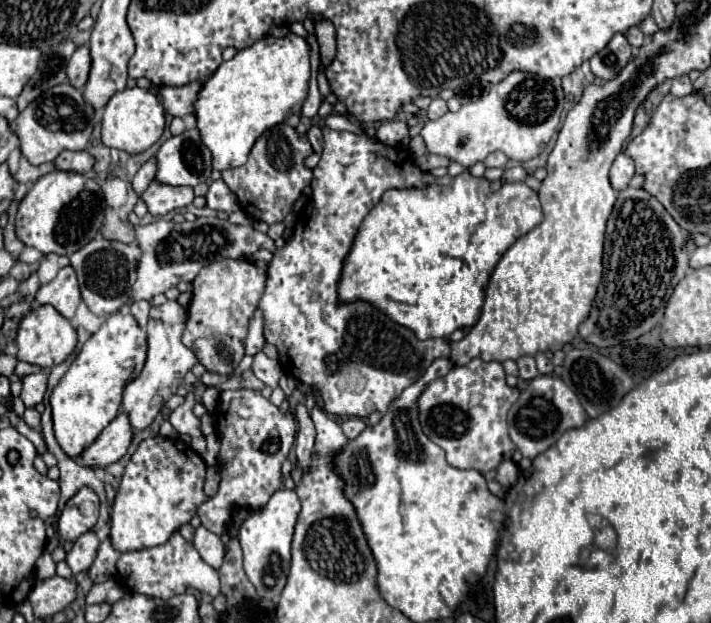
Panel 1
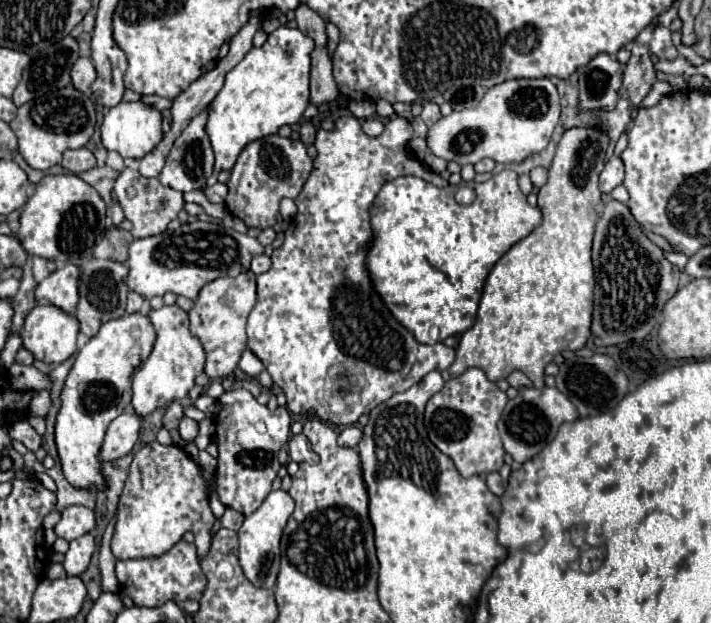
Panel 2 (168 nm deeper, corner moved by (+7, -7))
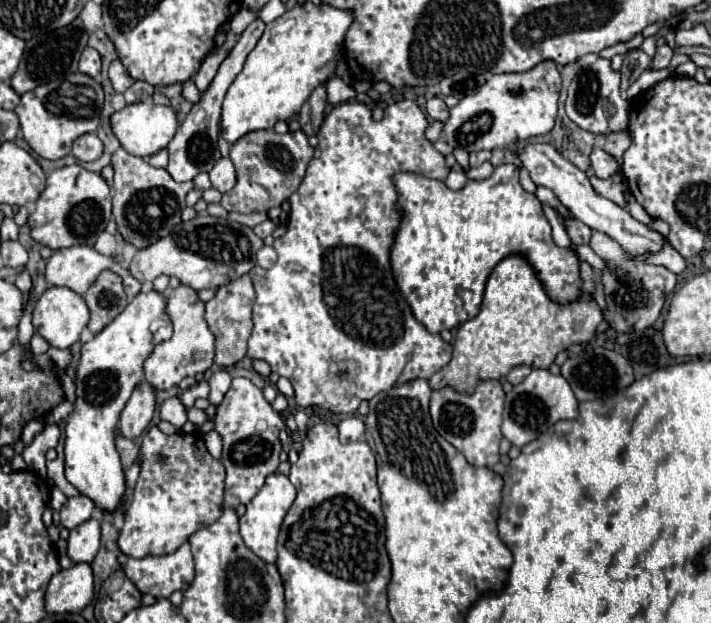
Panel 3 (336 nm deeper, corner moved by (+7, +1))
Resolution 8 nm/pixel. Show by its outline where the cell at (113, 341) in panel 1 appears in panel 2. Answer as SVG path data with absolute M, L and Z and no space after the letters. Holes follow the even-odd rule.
M134 312L100 326L98 334L78 350L74 366L62 390L62 406L56 418L56 446L62 472L74 488L106 490L100 448L108 424L120 416L132 400L132 374L148 358L148 340L154 340L154 326L148 316Z

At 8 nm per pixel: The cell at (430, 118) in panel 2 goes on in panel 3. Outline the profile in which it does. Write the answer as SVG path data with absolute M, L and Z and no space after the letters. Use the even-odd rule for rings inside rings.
M434 96L426 102L426 110L428 110L428 116L432 120L440 120L444 122L448 118L448 106L444 104L444 100L440 96Z

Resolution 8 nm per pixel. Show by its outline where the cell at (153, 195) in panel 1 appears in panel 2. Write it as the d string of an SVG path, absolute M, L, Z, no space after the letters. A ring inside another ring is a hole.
M124 168L120 172L120 176L116 178L114 184L114 194L124 210L126 220L132 222L132 230L130 234L138 240L138 238L148 238L148 236L156 236L162 234L166 230L166 226L178 216L178 212L184 208L184 198L182 192L176 192L168 186L162 186L158 182L158 178L144 178L140 176L138 170L134 168Z

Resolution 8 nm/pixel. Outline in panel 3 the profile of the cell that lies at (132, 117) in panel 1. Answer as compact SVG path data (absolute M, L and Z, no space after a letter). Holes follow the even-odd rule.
M138 102L138 104L128 104L120 112L114 112L110 116L112 132L120 140L122 148L134 156L148 158L156 154L158 150L166 148L168 142L172 140L176 132L176 114L168 106L158 106L154 102Z

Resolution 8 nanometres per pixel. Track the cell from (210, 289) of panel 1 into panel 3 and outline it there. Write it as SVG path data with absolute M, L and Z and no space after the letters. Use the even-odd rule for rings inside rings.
M248 274L230 280L228 284L220 286L214 294L212 300L206 302L204 308L204 320L208 324L208 328L212 330L212 334L216 336L216 358L214 362L222 368L236 364L238 360L242 360L246 356L246 342L250 338L252 332L252 304L256 300L254 294L254 286Z

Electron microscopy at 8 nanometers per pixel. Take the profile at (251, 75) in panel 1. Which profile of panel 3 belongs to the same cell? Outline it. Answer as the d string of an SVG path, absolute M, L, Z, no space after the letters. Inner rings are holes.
M312 2L296 4L292 10L286 10L286 14L274 24L270 24L262 38L258 40L256 48L248 54L246 64L242 72L236 76L236 80L230 84L224 104L222 104L222 138L228 144L234 144L238 138L252 130L262 130L262 128L272 128L278 120L288 120L296 116L302 108L302 104L308 100L310 92L318 86L324 84L336 68L336 62L344 58L344 34L348 26L352 24L352 14L346 10L338 10L332 6L322 4L320 8L314 6Z

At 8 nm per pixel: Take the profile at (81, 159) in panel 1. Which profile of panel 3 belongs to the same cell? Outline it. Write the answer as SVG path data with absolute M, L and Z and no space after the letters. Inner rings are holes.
M84 134L80 136L78 140L74 140L72 144L72 156L76 160L82 160L82 162L92 162L92 160L98 160L102 156L102 142L98 140L96 134Z

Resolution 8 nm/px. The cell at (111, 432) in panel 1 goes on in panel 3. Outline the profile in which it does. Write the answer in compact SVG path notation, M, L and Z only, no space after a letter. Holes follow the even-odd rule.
M140 382L134 388L126 408L120 414L120 422L118 422L120 434L128 440L138 438L150 424L150 420L154 416L154 408L156 408L154 390L150 388L148 382Z

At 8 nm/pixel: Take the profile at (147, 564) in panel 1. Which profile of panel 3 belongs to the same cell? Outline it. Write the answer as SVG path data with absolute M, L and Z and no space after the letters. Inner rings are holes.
M184 542L174 554L144 558L118 554L118 562L132 584L142 594L152 594L154 598L168 598L172 592L188 588L194 576L192 552L188 548L188 542Z

